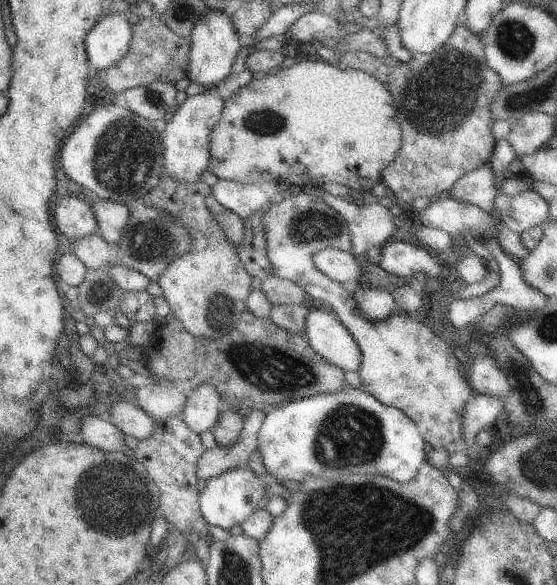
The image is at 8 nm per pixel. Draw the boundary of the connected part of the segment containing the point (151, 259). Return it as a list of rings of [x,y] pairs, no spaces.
[[[137,199],[129,207],[129,220],[114,250],[113,262],[116,267],[135,269],[157,281],[166,266],[190,247],[190,235],[186,234],[188,226],[177,224],[170,215],[146,205],[143,199]]]

